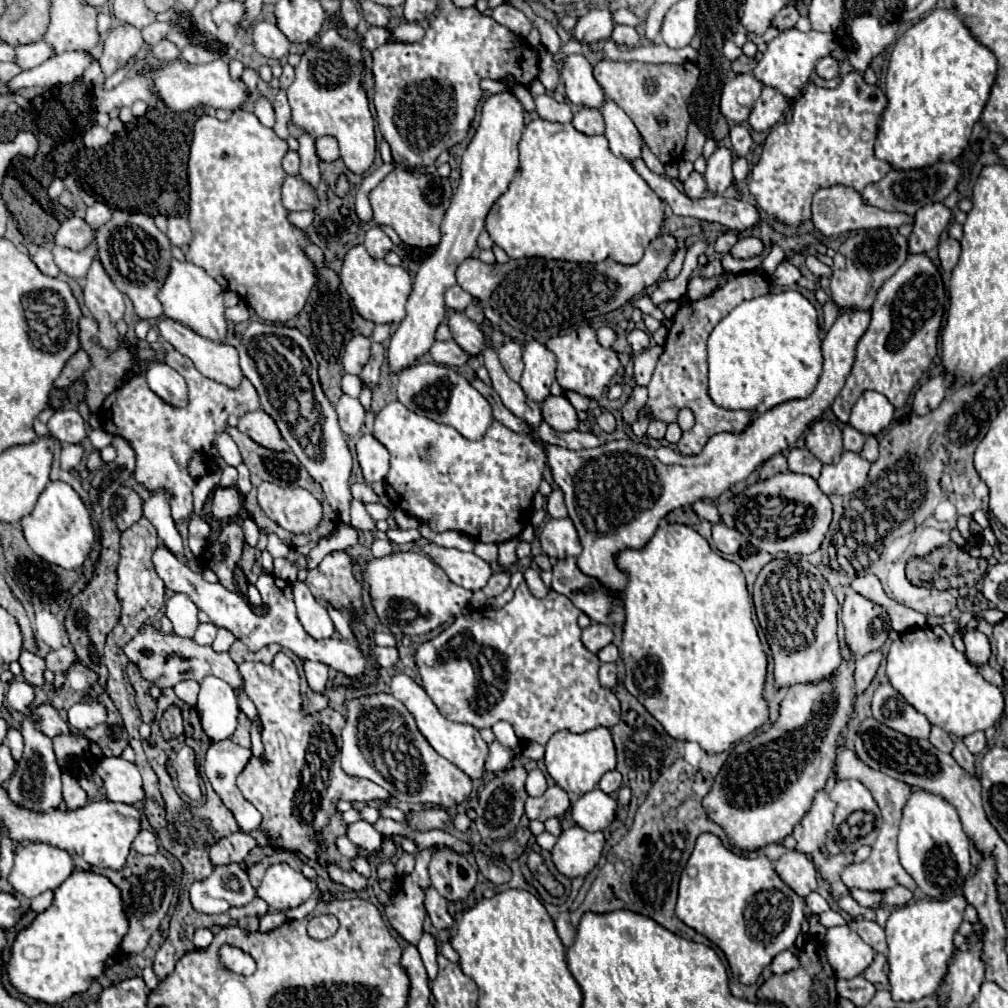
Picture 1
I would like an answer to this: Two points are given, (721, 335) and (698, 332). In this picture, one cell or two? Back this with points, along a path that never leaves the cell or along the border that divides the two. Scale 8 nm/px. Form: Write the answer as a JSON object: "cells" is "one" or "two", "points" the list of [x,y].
{"cells":"two","points":[[709,389],[707,341],[714,326],[736,308],[738,304],[741,304],[744,300],[751,300],[759,296]]}

